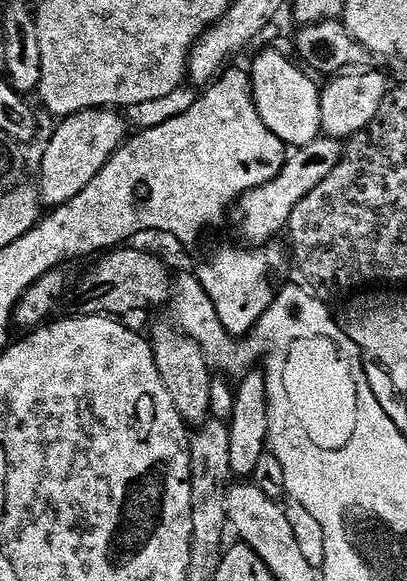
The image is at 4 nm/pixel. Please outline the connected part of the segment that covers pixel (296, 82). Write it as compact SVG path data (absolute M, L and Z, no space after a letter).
M263 51L256 57L255 64L249 67L251 92L257 113L261 113L261 121L265 121L269 130L291 149L309 145L314 139L320 138L323 129L320 84L315 84L310 79L312 76L298 62L295 63L290 63L279 51Z

